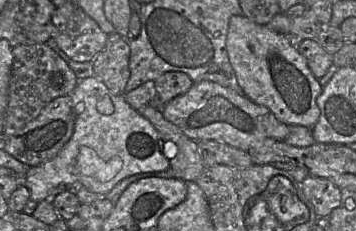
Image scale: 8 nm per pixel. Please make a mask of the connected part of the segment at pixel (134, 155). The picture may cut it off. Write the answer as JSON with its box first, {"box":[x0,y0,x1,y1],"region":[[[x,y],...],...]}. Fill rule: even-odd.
{"box":[22,77,176,202],"region":[[[87,77],[78,81],[70,94],[76,112],[74,131],[56,157],[36,166],[30,166],[26,171],[22,184],[30,191],[30,199],[41,202],[65,190],[64,186],[81,184],[91,192],[105,194],[112,190],[121,180],[138,173],[166,171],[170,168],[169,158],[165,156],[168,147],[170,156],[176,154],[176,146],[165,142],[155,127],[133,109],[124,96],[113,94],[103,81],[97,77]]]}

